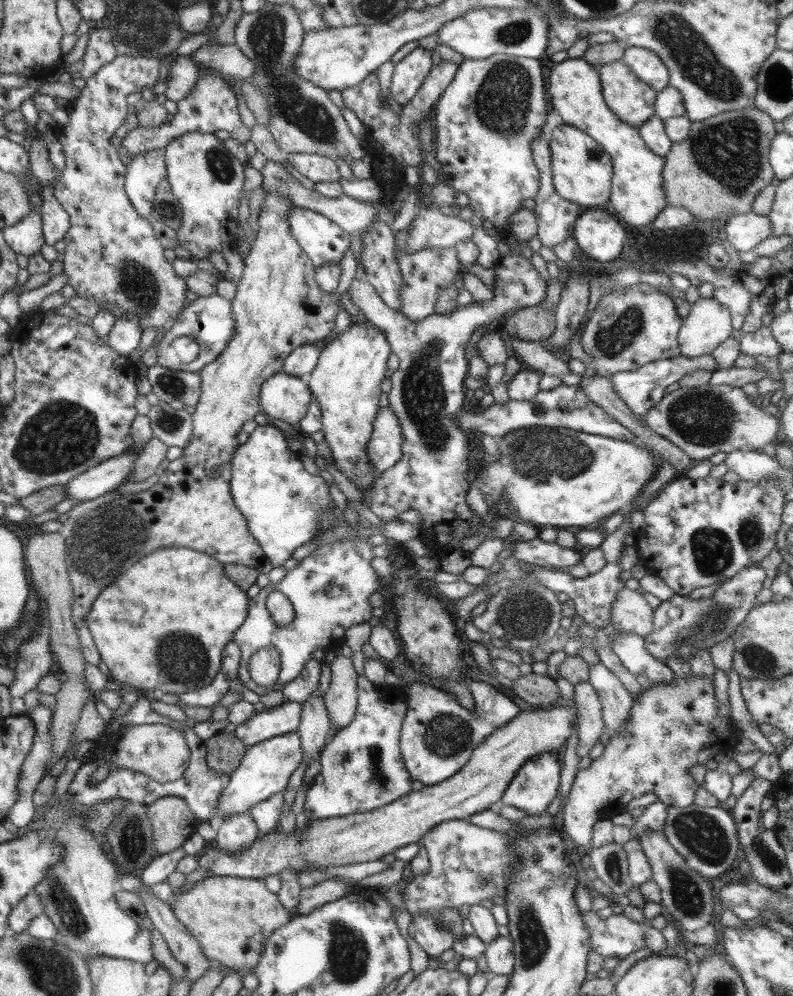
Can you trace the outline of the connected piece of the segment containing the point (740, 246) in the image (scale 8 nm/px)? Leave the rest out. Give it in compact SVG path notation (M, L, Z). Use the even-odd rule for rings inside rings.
M754 211L731 215L725 224L726 240L736 248L736 252L754 250L757 244L772 234L770 219Z

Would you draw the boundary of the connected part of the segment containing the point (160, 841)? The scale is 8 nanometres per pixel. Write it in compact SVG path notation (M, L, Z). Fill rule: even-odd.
M165 796L150 804L147 817L151 820L153 848L157 854L182 847L199 822L186 801L177 796Z

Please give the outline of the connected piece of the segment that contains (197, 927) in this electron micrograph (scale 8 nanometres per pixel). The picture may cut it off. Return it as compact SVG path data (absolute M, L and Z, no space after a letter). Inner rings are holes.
M215 874L209 875L196 882L188 891L182 891L179 894L179 891L176 890L175 893L175 901L172 906L173 911L175 912L176 918L198 939L200 946L202 947L202 952L206 955L206 958L210 962L217 962L221 966L230 968L231 970L245 970L248 971L252 969L252 967L256 967L258 965L260 956L264 951L265 941L267 938L281 926L284 926L292 917L292 914L288 912L280 901L278 901L278 897L276 893L272 893L266 888L265 879L262 878L236 878L235 876L216 876Z

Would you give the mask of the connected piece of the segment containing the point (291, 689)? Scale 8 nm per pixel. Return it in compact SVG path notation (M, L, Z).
M309 660L306 668L292 680L289 680L282 688L282 694L286 701L304 702L308 696L318 690L320 682L320 661Z

